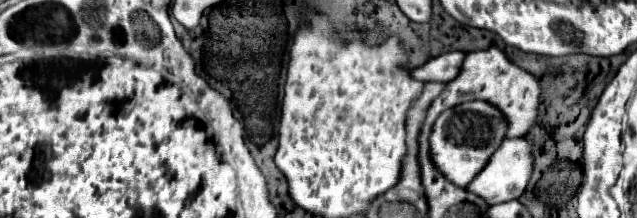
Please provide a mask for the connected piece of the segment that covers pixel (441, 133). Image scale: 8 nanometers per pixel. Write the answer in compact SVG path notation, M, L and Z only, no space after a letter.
M484 100L458 104L442 112L442 116L438 116L434 124L434 130L430 136L432 160L448 180L466 188L478 176L478 172L482 172L490 156L504 142L506 130L508 130L508 120L502 114L502 110L498 110L494 104L488 104Z

